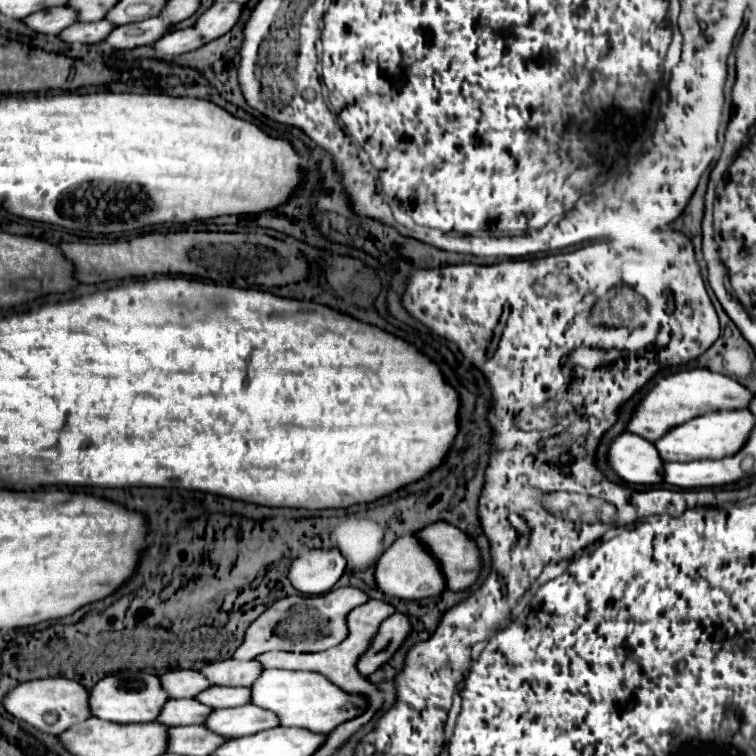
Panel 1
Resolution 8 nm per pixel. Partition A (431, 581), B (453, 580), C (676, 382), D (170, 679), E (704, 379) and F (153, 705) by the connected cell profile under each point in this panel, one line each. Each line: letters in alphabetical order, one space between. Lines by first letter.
A
B
C E
D
F

